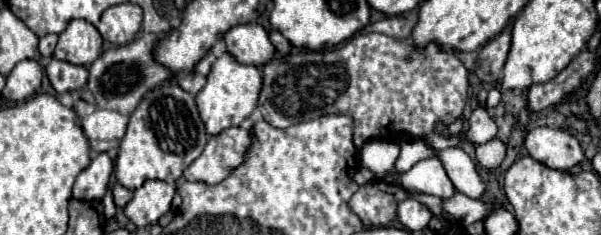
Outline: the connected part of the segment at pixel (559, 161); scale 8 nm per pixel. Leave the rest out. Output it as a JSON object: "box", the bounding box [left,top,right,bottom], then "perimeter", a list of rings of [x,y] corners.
{"box":[524,127,584,171],"perimeter":[[[534,127],[526,133],[524,147],[532,159],[556,171],[566,171],[584,161],[578,139],[564,129]]]}

